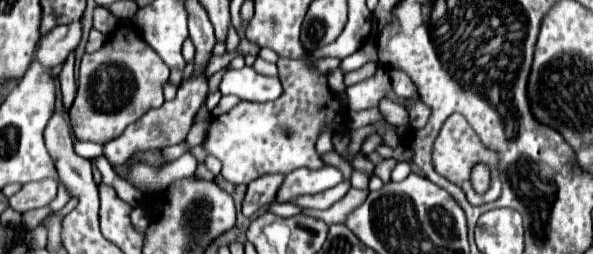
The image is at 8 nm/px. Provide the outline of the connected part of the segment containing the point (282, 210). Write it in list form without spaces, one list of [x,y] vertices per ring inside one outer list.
[[[273,203],[269,208],[270,212],[282,218],[288,218],[300,214],[302,210],[303,210],[302,208],[292,203],[284,204]]]

